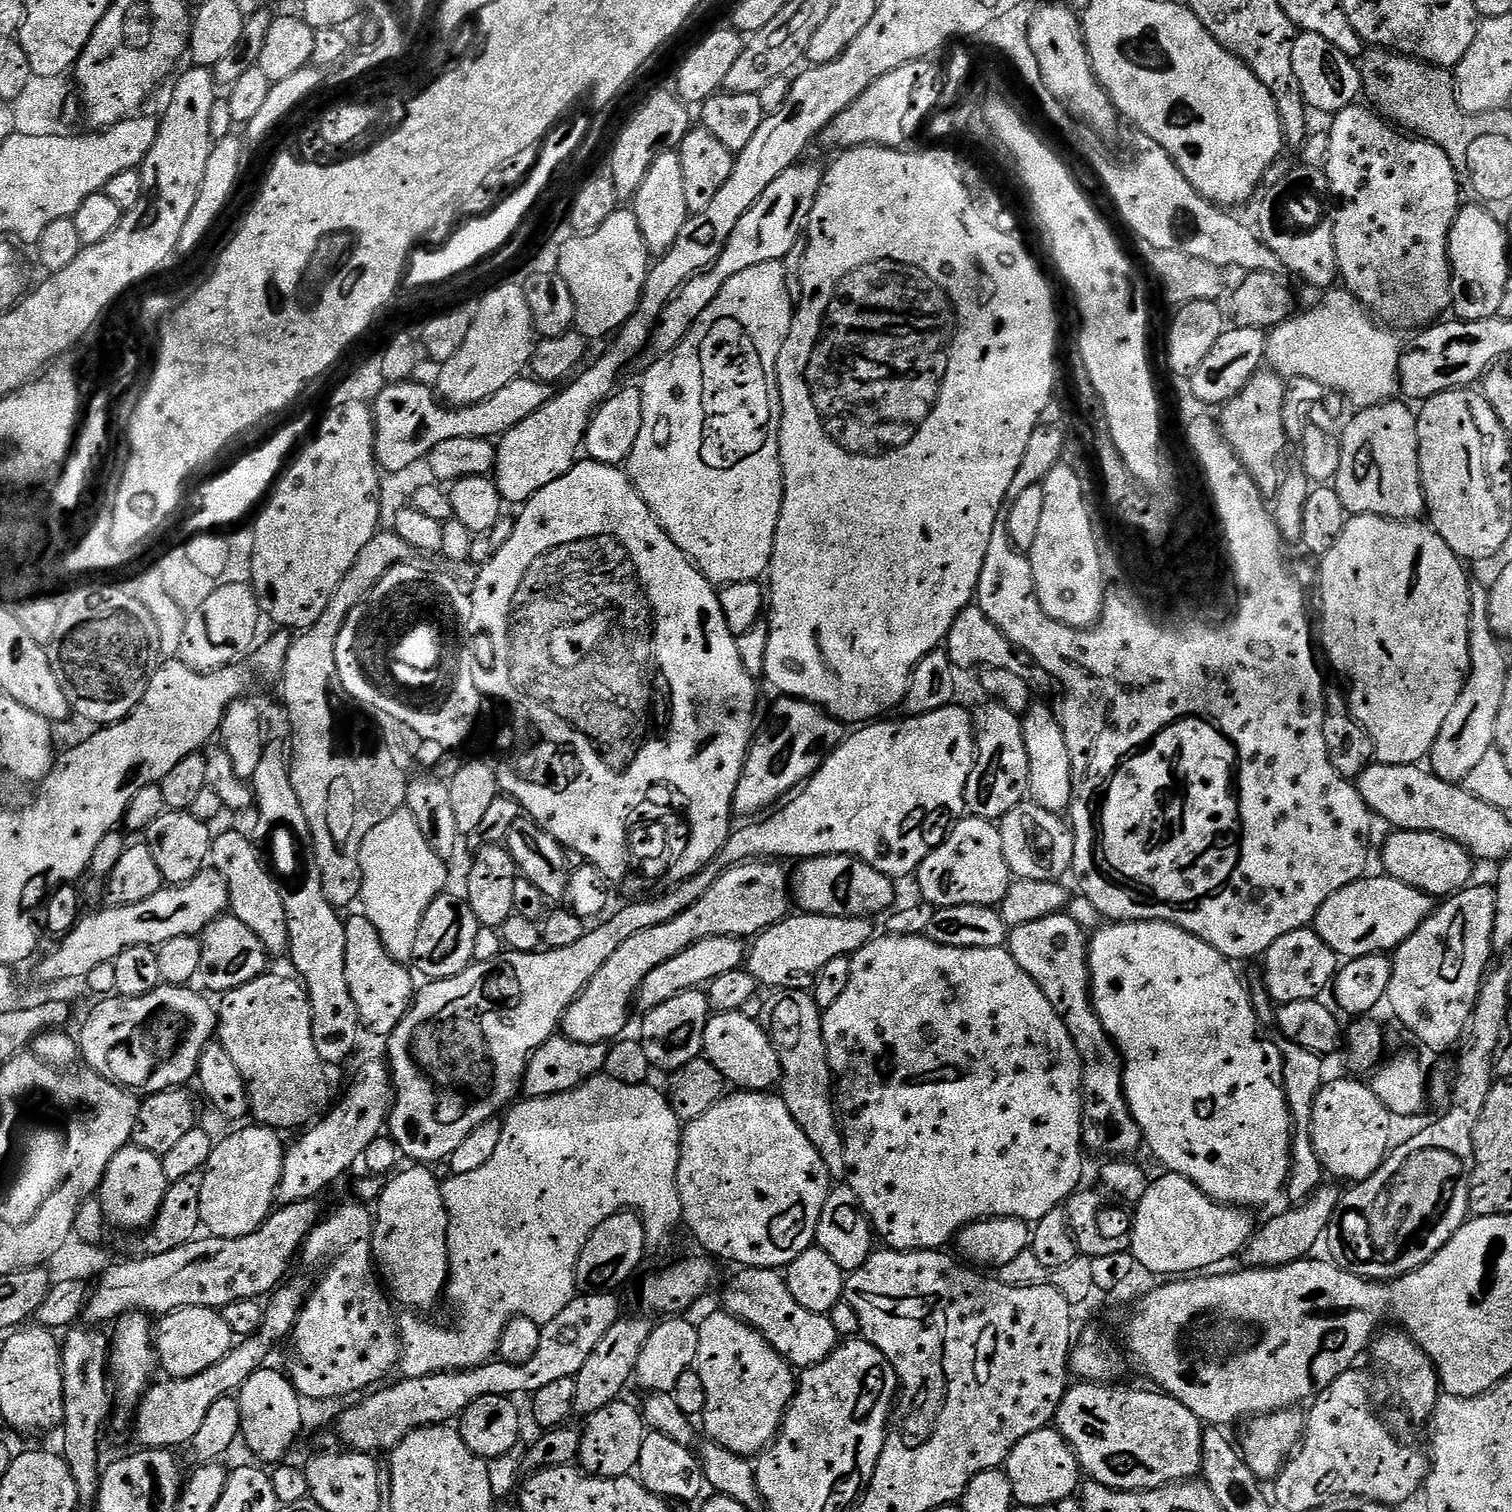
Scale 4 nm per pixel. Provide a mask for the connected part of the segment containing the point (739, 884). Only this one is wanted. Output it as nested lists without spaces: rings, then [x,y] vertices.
[[[753,860],[747,864],[736,864],[733,868],[726,868],[721,876],[714,882],[714,886],[710,886],[710,890],[706,890],[706,894],[702,894],[702,898],[698,898],[698,902],[694,902],[694,906],[690,906],[690,910],[686,910],[682,914],[678,914],[678,918],[670,918],[670,922],[662,922],[662,926],[650,926],[650,930],[641,930],[639,934],[633,934],[621,948],[619,948],[608,961],[606,966],[602,966],[602,970],[598,970],[598,974],[594,974],[594,978],[590,978],[588,985],[576,995],[576,1000],[568,1007],[568,1011],[564,1013],[562,1021],[563,1035],[569,1036],[574,1042],[590,1042],[591,1044],[608,1044],[617,1038],[625,1035],[624,1027],[628,1024],[628,1007],[633,1007],[636,999],[636,992],[642,986],[642,982],[646,978],[646,974],[650,974],[650,970],[654,970],[654,966],[662,966],[662,962],[666,962],[670,958],[674,958],[674,954],[682,954],[682,950],[686,950],[694,942],[698,942],[702,938],[714,938],[715,936],[739,936],[741,938],[755,938],[761,932],[765,932],[771,924],[776,924],[783,920],[790,912],[790,876],[786,871],[785,865],[780,862],[769,862],[766,860]]]

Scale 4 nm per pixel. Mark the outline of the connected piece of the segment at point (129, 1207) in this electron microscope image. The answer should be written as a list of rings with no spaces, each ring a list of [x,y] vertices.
[[[130,1142],[125,1148],[118,1150],[114,1158],[110,1158],[98,1189],[105,1221],[116,1228],[147,1229],[156,1219],[162,1198],[166,1198],[168,1193],[169,1183],[163,1159]]]

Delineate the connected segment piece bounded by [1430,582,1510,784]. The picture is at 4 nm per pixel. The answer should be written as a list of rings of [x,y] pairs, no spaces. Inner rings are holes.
[[[1472,584],[1472,593],[1470,594],[1470,658],[1472,659],[1472,669],[1468,671],[1468,680],[1464,683],[1464,693],[1454,702],[1449,716],[1446,717],[1446,723],[1442,730],[1438,730],[1438,738],[1434,742],[1430,753],[1430,770],[1438,778],[1442,778],[1451,784],[1467,781],[1470,770],[1486,758],[1488,752],[1493,751],[1495,742],[1495,722],[1498,717],[1499,706],[1502,705],[1502,698],[1506,689],[1507,676],[1510,673],[1508,660],[1504,657],[1505,645],[1494,629],[1491,628],[1490,610],[1488,609],[1489,589],[1478,584]]]

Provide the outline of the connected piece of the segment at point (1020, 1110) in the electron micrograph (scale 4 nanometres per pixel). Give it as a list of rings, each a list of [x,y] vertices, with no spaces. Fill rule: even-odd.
[[[887,934],[877,935],[866,946],[862,946],[858,951],[853,952],[851,957],[849,981],[846,990],[842,991],[838,1000],[829,1008],[823,1009],[822,1019],[824,1021],[824,1041],[828,1051],[828,1061],[830,1070],[834,1077],[834,1103],[839,1112],[840,1132],[844,1136],[844,1149],[846,1150],[846,1170],[848,1187],[854,1190],[858,1198],[861,1209],[868,1217],[875,1235],[885,1240],[889,1249],[898,1252],[926,1252],[929,1250],[940,1250],[945,1246],[951,1245],[955,1241],[956,1233],[967,1224],[973,1224],[979,1220],[992,1220],[995,1216],[998,1218],[1014,1218],[1025,1222],[1035,1222],[1046,1218],[1050,1210],[1061,1207],[1067,1201],[1073,1192],[1081,1187],[1080,1179],[1084,1176],[1084,1156],[1085,1149],[1082,1147],[1082,1137],[1084,1134],[1084,1101],[1082,1099],[1082,1069],[1080,1067],[1080,1055],[1076,1049],[1074,1038],[1070,1030],[1058,1018],[1058,1010],[1050,1006],[1050,998],[1042,994],[1042,990],[1014,962],[1014,958],[1008,953],[1007,947],[1002,948],[951,948],[950,946],[938,946],[927,935],[923,936],[890,936]]]

